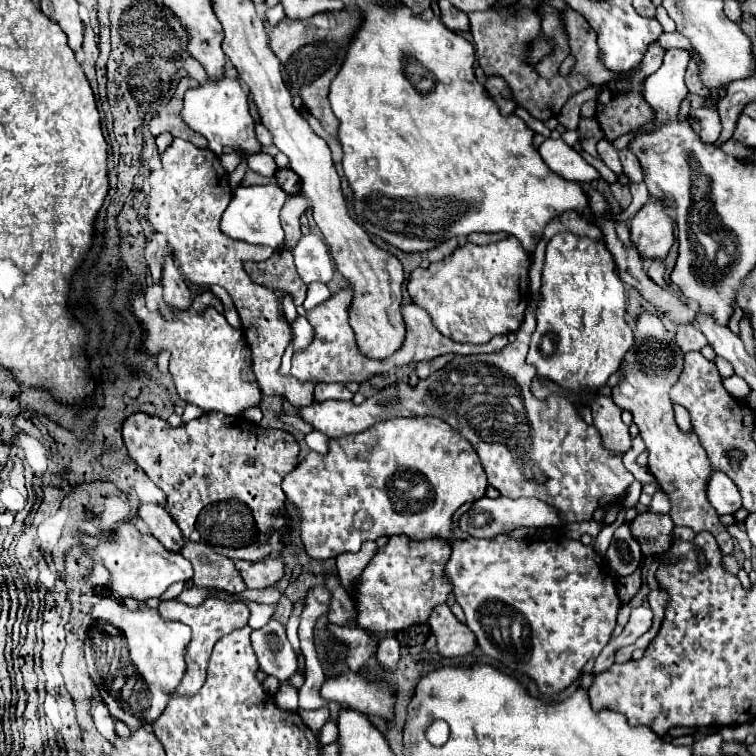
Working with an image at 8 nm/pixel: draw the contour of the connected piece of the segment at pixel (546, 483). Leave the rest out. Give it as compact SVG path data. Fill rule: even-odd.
M527 311L521 327L515 331L517 339L497 353L465 357L457 355L451 363L447 363L447 367L435 371L433 375L429 375L429 379L419 381L417 387L411 387L407 383L401 383L401 387L385 387L377 391L373 397L365 399L361 405L333 399L313 403L309 407L301 407L301 417L331 439L361 433L369 429L373 423L387 421L393 417L423 417L423 415L441 417L473 445L481 459L489 485L493 485L503 497L509 499L537 497L545 503L553 503L553 507L561 507L561 511L565 511L565 523L589 521L595 509L607 507L627 493L629 485L633 483L633 475L625 469L621 455L613 455L601 445L599 431L579 417L577 409L569 399L547 397L545 401L539 401L531 395L529 385L535 377L535 367L529 365L525 357L533 331L535 319L533 313Z

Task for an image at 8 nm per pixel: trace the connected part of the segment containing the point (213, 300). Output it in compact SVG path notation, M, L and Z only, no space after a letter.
M203 291L201 295L197 295L195 299L193 299L193 305L191 305L191 311L193 313L203 313L203 305L213 305L217 311L223 311L223 307L221 307L221 301L211 293L211 291Z

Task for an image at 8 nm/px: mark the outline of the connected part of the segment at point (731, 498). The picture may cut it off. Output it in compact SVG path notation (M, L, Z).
M715 471L711 475L707 485L707 497L719 515L735 513L741 509L741 495L737 491L737 485L721 471Z

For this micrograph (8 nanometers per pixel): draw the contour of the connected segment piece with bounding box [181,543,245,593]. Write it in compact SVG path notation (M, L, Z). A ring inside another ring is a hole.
M187 543L181 555L193 563L193 583L197 587L217 587L229 593L243 593L245 583L229 557L217 555L209 545Z

